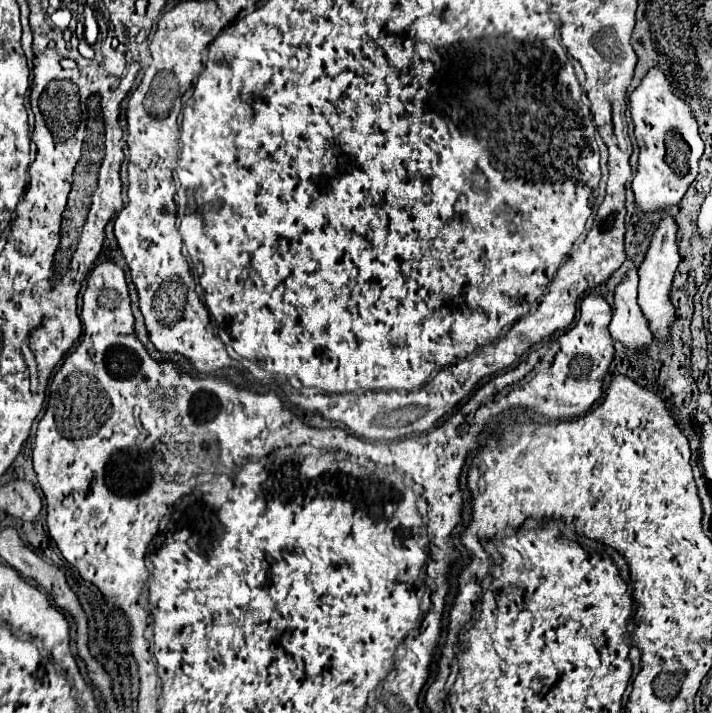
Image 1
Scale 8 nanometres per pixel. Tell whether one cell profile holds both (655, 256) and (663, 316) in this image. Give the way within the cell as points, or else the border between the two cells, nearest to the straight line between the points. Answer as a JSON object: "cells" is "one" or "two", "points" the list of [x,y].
{"cells":"one","points":[[655,286]]}

